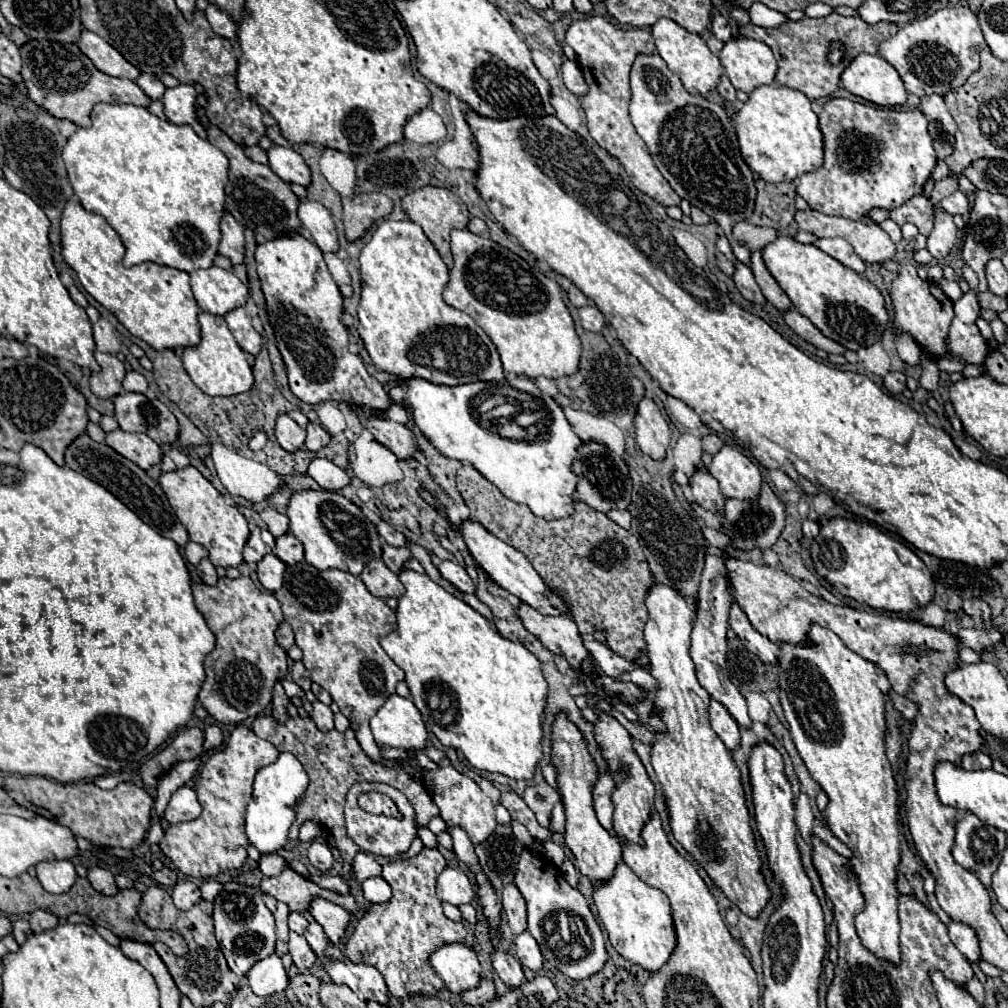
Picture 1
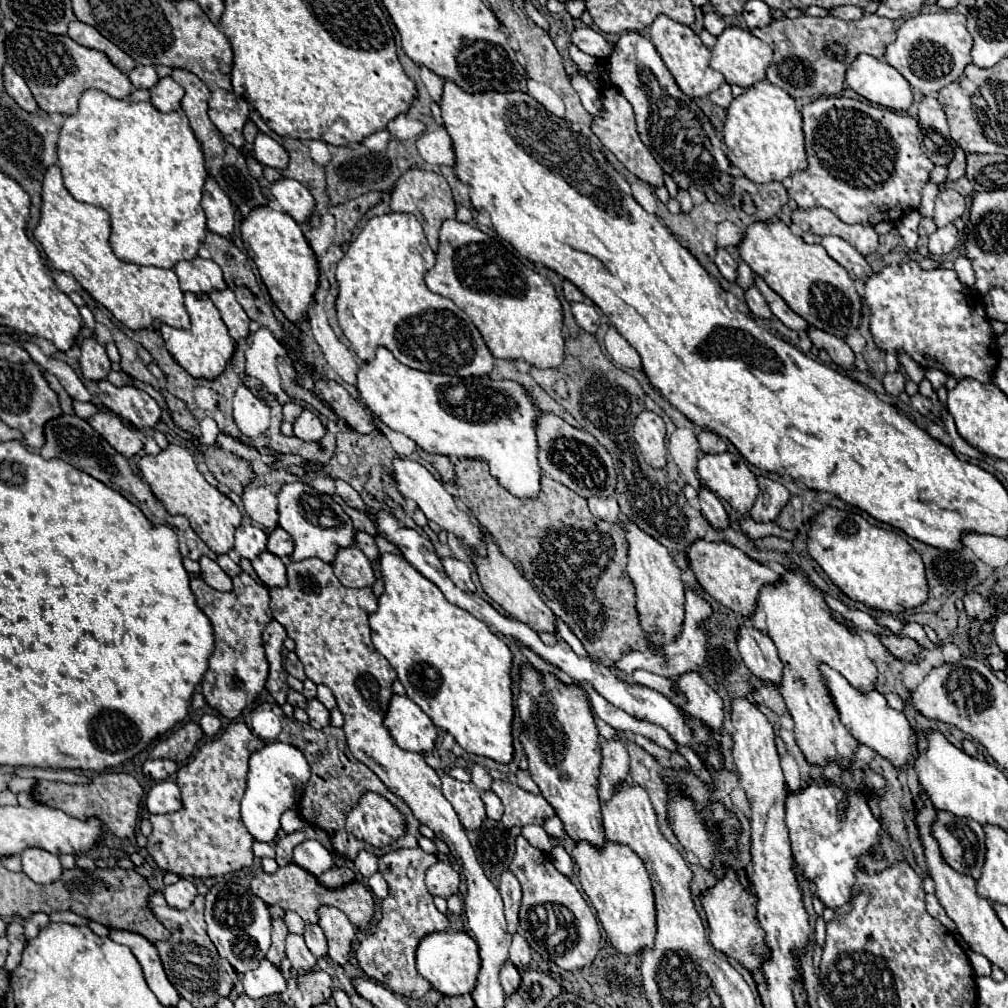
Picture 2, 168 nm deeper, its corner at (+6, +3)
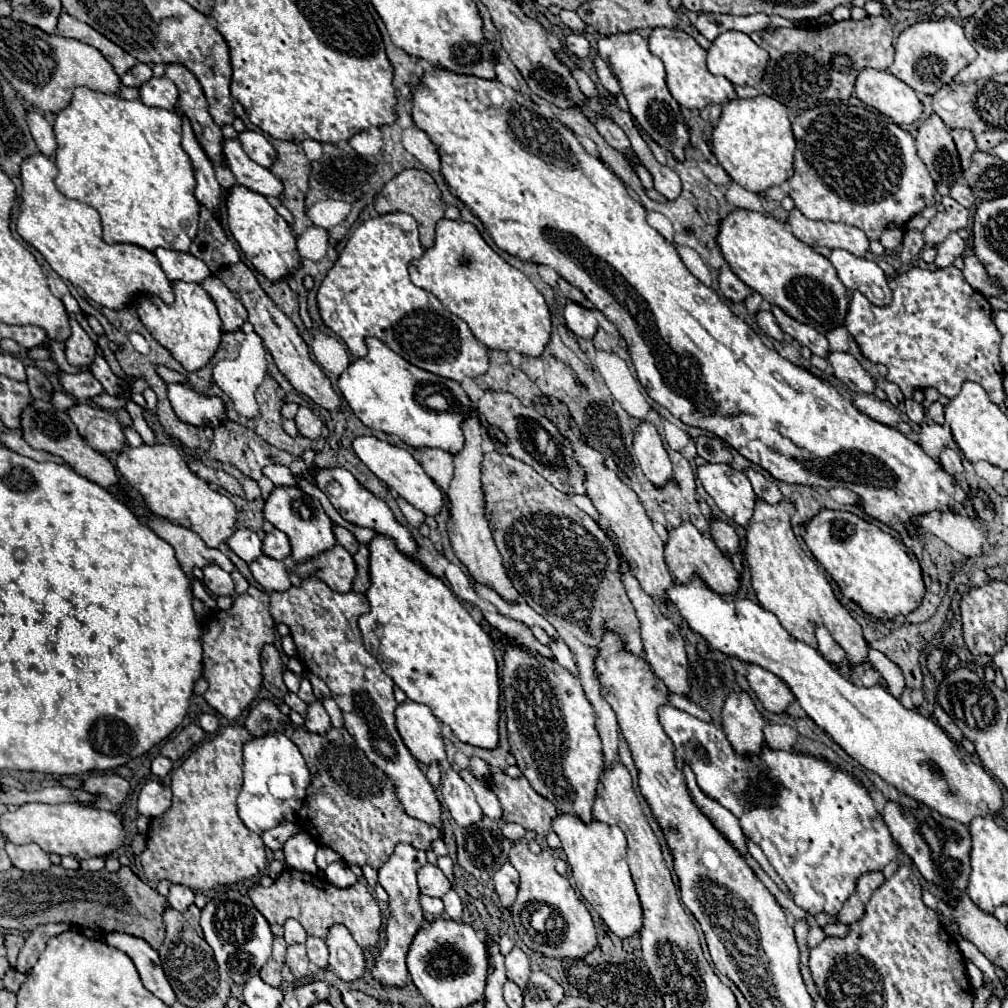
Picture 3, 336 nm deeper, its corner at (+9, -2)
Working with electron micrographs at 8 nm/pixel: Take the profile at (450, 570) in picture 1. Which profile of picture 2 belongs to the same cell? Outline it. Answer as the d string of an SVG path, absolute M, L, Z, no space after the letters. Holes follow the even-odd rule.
M447 557L447 559L443 559L443 567L445 567L445 571L447 571L447 575L451 577L451 581L459 587L459 589L463 589L463 591L475 591L475 585L473 585L473 581L471 581L471 569L463 563L463 561L459 561L459 559L455 559L455 557Z

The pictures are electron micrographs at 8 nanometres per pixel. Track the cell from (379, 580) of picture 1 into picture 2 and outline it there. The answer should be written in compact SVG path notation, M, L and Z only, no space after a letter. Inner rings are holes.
M357 545L339 549L331 567L345 587L371 587L375 583L371 561Z

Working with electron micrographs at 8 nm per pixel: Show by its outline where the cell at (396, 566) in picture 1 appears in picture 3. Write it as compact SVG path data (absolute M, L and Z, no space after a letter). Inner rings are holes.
M334 526L334 534L336 534L336 542L338 542L340 546L344 546L350 554L356 554L356 552L358 552L360 542L356 540L356 536L354 536L352 532L348 532L348 530L342 528L342 526Z

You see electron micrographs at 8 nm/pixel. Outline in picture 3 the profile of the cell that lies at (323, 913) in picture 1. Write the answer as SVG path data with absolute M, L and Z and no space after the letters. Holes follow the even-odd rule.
M334 924L328 930L326 946L330 950L330 970L344 982L352 982L364 974L364 952L354 942L346 926Z

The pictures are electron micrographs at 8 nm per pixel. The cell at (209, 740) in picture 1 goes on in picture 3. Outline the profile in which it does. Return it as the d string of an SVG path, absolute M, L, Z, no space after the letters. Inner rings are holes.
M202 714L200 716L200 728L208 734L214 734L218 730L218 720L214 714Z

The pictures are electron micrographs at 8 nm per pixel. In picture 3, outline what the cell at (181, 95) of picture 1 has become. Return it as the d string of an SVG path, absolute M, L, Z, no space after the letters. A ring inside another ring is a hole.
M166 76L150 78L146 84L140 86L140 100L152 108L174 110L178 102L178 88Z

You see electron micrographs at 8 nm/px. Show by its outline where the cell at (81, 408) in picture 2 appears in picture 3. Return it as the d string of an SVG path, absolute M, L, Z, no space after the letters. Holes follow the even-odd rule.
M54 392L52 394L52 406L56 406L58 410L68 412L74 406L74 400L66 392Z

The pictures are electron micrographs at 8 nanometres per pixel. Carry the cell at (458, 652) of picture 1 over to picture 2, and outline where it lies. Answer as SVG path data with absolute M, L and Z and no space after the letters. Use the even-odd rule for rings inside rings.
M381 553L381 575L385 581L379 607L369 615L373 647L397 671L407 697L415 701L431 721L449 731L457 743L475 755L485 755L497 763L513 759L513 691L511 691L511 651L491 629L469 611L449 603L441 589L425 579L409 561L395 553Z

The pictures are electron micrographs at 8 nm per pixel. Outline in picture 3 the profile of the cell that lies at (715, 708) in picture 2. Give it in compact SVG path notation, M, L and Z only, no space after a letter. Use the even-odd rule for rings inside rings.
M622 558L622 566L620 566L622 574L624 574L624 586L628 592L628 598L632 600L634 608L636 608L636 616L640 620L642 626L642 642L644 642L644 652L646 652L646 660L652 666L654 674L668 686L668 690L672 690L678 696L688 698L688 660L686 660L686 650L684 650L684 640L678 632L678 628L662 614L660 604L650 598L638 584L638 580L630 574L626 560Z

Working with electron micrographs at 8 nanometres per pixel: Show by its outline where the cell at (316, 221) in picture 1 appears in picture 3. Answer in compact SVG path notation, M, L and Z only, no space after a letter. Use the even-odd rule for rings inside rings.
M226 140L224 142L224 156L228 160L230 170L234 172L238 184L246 186L252 192L258 192L266 198L280 198L284 194L284 184L276 178L270 170L262 168L260 164L252 162L246 152L242 150L240 142Z

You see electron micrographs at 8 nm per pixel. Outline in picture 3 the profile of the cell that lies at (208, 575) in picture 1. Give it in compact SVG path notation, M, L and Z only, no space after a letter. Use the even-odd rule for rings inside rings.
M220 566L204 568L204 586L214 596L232 596L234 594L234 582L230 574L224 572Z

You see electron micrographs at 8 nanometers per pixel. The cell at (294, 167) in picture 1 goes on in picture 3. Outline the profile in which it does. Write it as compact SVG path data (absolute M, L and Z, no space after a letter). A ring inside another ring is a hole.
M246 130L240 134L240 144L244 148L244 152L250 156L250 160L254 160L256 164L270 168L272 162L276 160L276 150L274 146L258 132Z

